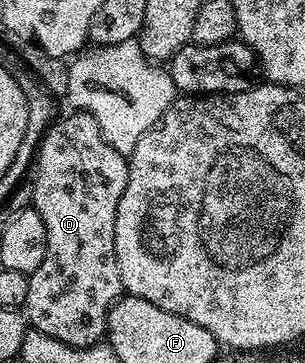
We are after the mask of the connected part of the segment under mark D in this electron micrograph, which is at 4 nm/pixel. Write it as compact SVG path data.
M74 110L73 115L66 119L58 118L46 130L45 136L41 138L40 147L35 151L35 175L37 180L32 180L33 204L32 207L43 217L43 225L47 225L47 257L43 257L43 265L35 269L35 273L29 276L27 285L27 301L23 308L23 314L28 326L35 331L42 331L51 337L70 343L72 347L96 347L106 338L109 329L109 311L122 298L123 288L121 286L121 274L119 273L119 261L115 253L115 213L119 209L119 197L123 197L123 189L127 189L127 177L129 176L129 161L126 156L120 155L109 142L103 137L99 129L99 121L86 111Z

